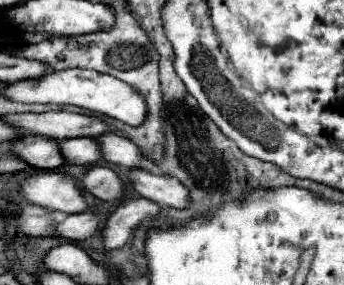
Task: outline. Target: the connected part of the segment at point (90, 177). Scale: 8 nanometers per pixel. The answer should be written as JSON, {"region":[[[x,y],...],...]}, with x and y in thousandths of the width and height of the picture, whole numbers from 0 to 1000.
{"region":[[[273,579],[262,593],[250,593],[238,607],[238,656],[267,677],[273,691],[297,698],[297,705],[331,705],[355,691],[355,635],[343,628],[343,614],[302,586],[302,579]]]}

